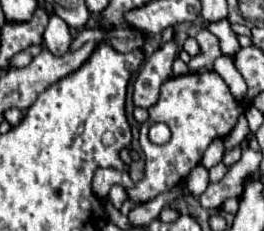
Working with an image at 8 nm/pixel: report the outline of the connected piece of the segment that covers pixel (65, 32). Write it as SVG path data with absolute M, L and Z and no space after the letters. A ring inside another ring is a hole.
M50 16L50 22L48 22L46 32L44 32L44 44L46 44L46 48L52 54L60 56L60 54L68 52L70 42L72 42L72 36L70 36L68 24L60 16Z

